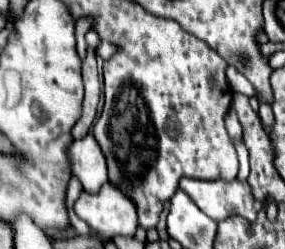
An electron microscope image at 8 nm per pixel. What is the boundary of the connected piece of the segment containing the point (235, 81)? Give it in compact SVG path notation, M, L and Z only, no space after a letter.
M229 66L226 71L226 76L229 83L231 83L231 87L233 87L233 91L239 91L239 93L247 97L259 99L259 95L255 95L255 89L251 87L251 83L247 83L247 77L245 75L239 75L239 71L236 71L235 67Z

